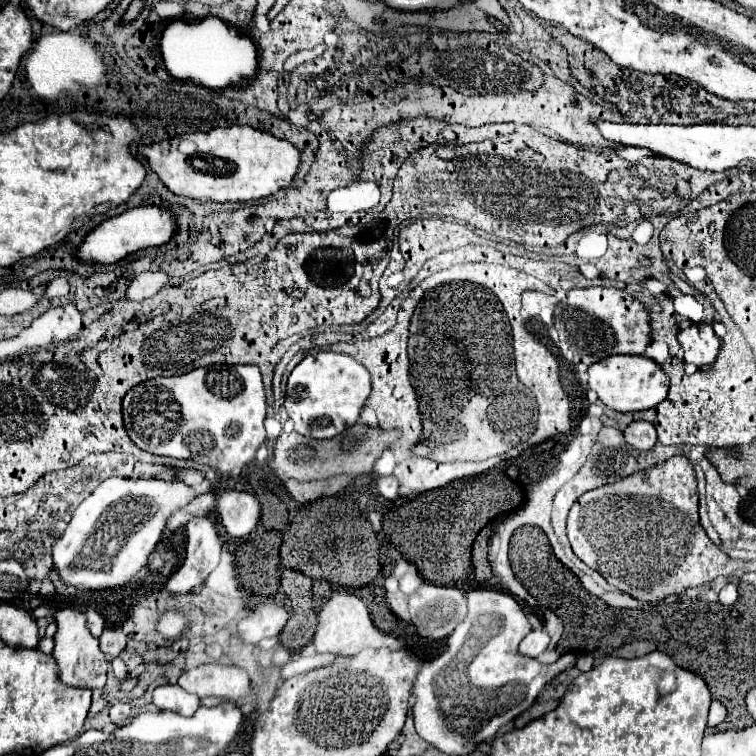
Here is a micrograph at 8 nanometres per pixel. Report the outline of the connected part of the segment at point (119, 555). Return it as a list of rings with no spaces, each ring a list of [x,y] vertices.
[[[109,478],[101,482],[93,494],[89,494],[73,512],[71,522],[63,530],[61,538],[53,544],[53,568],[57,570],[61,582],[65,586],[75,586],[75,588],[87,588],[87,590],[105,590],[105,588],[115,588],[125,584],[131,576],[135,576],[139,570],[145,568],[147,556],[155,548],[155,544],[161,538],[163,526],[167,518],[179,508],[189,504],[195,496],[209,492],[211,482],[209,480],[199,480],[195,484],[185,484],[183,480],[179,482],[163,482],[157,478]]]

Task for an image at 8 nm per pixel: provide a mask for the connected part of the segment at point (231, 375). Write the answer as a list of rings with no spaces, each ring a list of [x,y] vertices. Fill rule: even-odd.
[[[203,366],[197,370],[191,370],[189,374],[183,376],[171,376],[171,378],[155,378],[155,380],[145,380],[137,386],[133,386],[125,398],[123,398],[123,422],[125,422],[125,430],[129,434],[129,438],[135,442],[135,446],[139,446],[141,450],[147,450],[151,454],[159,454],[159,456],[169,456],[169,458],[181,458],[181,460],[195,460],[197,464],[205,464],[211,468],[241,468],[245,464],[249,464],[255,458],[257,448],[267,440],[265,436],[265,428],[263,428],[263,420],[265,420],[265,388],[261,382],[261,372],[257,366]]]

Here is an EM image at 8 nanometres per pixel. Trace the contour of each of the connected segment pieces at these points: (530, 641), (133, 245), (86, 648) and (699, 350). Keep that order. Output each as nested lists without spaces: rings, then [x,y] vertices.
[[[533,630],[531,634],[527,634],[527,638],[523,638],[523,642],[521,642],[521,654],[527,654],[527,656],[531,656],[531,658],[535,658],[535,656],[539,656],[539,654],[543,654],[545,650],[547,650],[547,646],[549,646],[549,634],[547,632],[543,632],[543,630]]]
[[[141,206],[141,208],[131,208],[123,212],[121,216],[109,218],[103,224],[99,224],[91,234],[87,234],[85,242],[79,246],[77,256],[83,262],[95,262],[95,264],[113,264],[119,262],[121,258],[149,248],[149,246],[161,246],[169,242],[175,236],[177,224],[173,218],[171,210],[159,208],[159,206]]]
[[[59,610],[55,614],[57,622],[57,632],[55,632],[55,650],[53,656],[59,664],[59,674],[61,680],[69,686],[87,686],[87,688],[103,688],[107,680],[107,660],[103,652],[99,650],[99,640],[89,632],[85,624],[85,614],[83,612],[63,612]]]
[[[691,324],[689,328],[681,330],[679,344],[683,348],[683,360],[699,368],[713,364],[721,348],[721,340],[709,324]]]

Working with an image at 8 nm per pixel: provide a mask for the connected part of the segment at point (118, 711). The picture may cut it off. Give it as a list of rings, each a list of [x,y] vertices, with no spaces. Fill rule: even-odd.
[[[115,702],[115,704],[111,706],[111,710],[109,710],[109,718],[111,718],[113,724],[123,724],[123,722],[127,722],[129,714],[131,714],[131,706],[129,706],[127,702]]]

